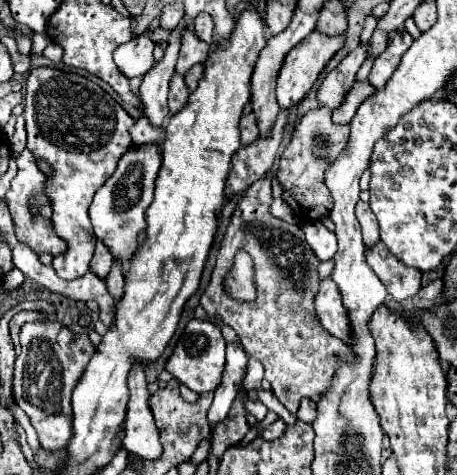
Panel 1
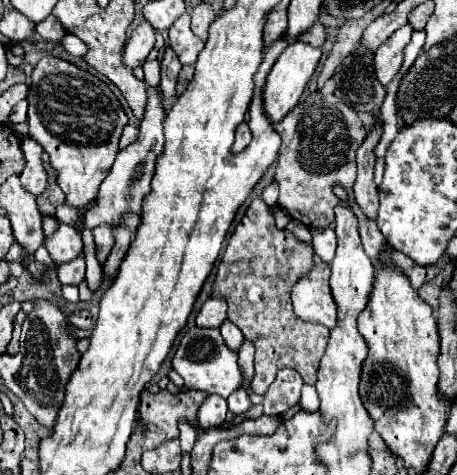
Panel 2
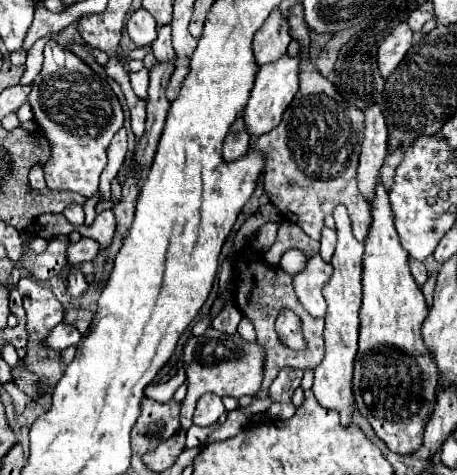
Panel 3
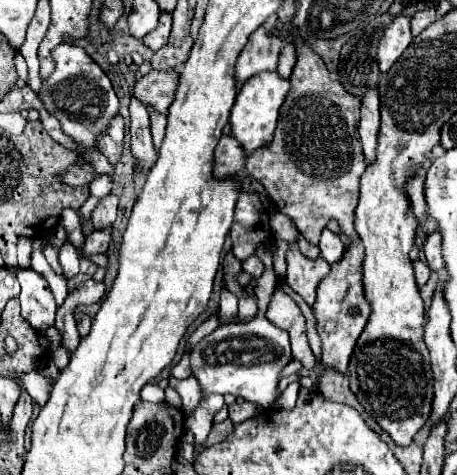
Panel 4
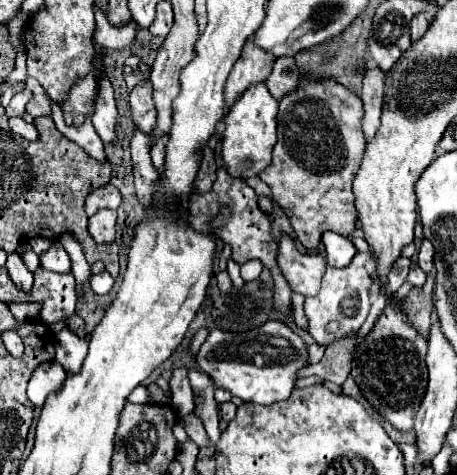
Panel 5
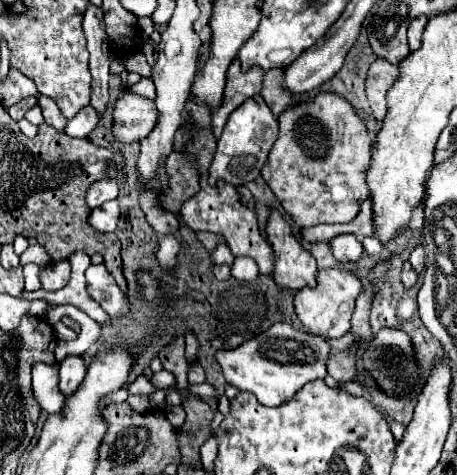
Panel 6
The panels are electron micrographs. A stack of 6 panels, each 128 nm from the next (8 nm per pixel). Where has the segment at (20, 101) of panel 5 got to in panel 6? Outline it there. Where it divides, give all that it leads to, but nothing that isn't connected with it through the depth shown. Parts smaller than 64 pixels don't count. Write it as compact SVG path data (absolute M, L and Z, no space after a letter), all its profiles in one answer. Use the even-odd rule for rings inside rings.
M30 96L30 98L24 98L22 102L10 106L10 108L8 108L8 114L12 116L12 120L22 120L24 114L26 114L30 108L34 108L34 106L36 106L36 98Z

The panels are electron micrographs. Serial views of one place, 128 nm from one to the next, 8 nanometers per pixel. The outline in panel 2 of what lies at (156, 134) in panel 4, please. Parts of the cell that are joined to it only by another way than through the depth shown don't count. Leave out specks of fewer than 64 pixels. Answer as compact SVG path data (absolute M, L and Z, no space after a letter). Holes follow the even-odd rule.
M150 60L142 66L144 76L146 76L146 84L160 84L160 60Z

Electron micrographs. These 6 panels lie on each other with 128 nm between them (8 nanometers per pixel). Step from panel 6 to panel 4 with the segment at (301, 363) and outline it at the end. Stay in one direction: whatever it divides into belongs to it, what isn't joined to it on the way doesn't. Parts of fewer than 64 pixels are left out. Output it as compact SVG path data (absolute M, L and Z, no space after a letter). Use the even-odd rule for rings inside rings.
M260 312L248 324L218 326L210 336L202 338L192 354L192 374L204 394L234 394L262 408L270 408L276 400L276 384L280 370L292 360L288 332L282 332Z

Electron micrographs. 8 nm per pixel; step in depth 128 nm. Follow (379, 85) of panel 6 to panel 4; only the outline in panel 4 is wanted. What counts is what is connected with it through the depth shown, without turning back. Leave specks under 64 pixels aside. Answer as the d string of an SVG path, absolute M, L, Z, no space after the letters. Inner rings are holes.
M370 90L364 98L362 98L362 108L360 108L360 126L358 126L358 134L362 140L362 148L364 148L364 156L366 156L366 164L372 164L372 160L376 160L376 144L378 144L378 130L380 130L380 100L378 100L378 92Z

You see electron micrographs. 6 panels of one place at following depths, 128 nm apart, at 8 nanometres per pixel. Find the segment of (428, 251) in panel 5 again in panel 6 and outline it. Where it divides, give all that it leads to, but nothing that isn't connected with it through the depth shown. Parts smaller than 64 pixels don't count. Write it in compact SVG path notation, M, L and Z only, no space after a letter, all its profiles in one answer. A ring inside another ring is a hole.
M418 244L416 248L414 248L414 252L410 254L410 264L412 264L412 268L420 274L420 272L424 272L424 268L426 268L426 250L424 250L424 246L422 244Z

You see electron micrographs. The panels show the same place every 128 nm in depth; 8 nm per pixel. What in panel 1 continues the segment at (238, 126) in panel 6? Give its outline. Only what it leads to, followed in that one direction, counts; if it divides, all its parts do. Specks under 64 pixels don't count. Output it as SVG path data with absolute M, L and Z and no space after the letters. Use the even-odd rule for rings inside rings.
M314 30L314 32L310 32L308 38L304 38L300 44L296 44L288 52L288 56L286 56L284 64L282 64L282 70L280 70L280 76L278 76L278 88L276 88L276 96L278 96L280 108L294 108L312 90L312 86L316 84L318 76L326 68L326 64L344 46L344 42L346 42L346 34L328 36L324 32Z

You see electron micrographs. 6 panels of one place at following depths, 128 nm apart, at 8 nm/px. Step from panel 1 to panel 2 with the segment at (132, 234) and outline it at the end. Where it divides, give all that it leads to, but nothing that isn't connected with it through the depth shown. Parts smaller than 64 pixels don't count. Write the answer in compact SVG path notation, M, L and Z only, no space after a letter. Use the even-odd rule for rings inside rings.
M148 86L146 88L146 92L148 92L148 104L146 104L146 114L144 114L144 118L140 122L138 140L132 142L128 148L124 148L124 150L118 152L108 178L100 184L96 200L94 200L94 204L86 212L86 226L88 228L96 228L100 224L108 224L110 228L118 228L128 212L140 214L142 200L150 192L150 180L154 176L154 164L156 164L158 156L164 150L162 124L164 124L166 108L164 108L164 98L162 98L162 94L160 94L158 88L160 86Z

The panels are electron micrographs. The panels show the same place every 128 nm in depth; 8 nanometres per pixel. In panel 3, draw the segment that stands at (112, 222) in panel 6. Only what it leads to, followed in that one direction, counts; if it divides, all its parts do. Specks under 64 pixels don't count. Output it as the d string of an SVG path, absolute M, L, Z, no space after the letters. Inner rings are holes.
M82 238L80 242L68 242L66 244L66 264L82 264L90 262L98 254L98 244L90 238Z

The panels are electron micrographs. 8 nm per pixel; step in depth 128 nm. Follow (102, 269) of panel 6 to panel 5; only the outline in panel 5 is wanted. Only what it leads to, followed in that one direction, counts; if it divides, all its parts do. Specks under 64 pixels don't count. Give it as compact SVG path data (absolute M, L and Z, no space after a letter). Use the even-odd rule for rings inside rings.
M102 272L102 274L96 274L90 278L90 288L96 292L96 294L108 294L110 288L114 284L114 278L108 274L108 272Z

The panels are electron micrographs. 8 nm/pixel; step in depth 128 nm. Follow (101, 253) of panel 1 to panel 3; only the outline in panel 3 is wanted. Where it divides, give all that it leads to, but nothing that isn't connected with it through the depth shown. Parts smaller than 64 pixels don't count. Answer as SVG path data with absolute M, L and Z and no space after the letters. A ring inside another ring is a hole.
M104 210L102 214L96 216L92 226L88 226L88 228L82 226L80 232L82 232L82 236L96 240L100 244L100 250L106 250L114 238L114 228L116 228L116 220L114 220L112 210Z

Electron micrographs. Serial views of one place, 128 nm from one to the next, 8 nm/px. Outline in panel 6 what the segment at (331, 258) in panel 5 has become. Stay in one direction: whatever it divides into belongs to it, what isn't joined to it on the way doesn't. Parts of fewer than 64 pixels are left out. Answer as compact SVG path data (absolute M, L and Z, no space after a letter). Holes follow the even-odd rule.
M340 234L340 236L336 236L336 238L330 240L330 246L332 246L332 254L342 264L356 262L360 258L360 254L364 252L360 240L354 234Z

